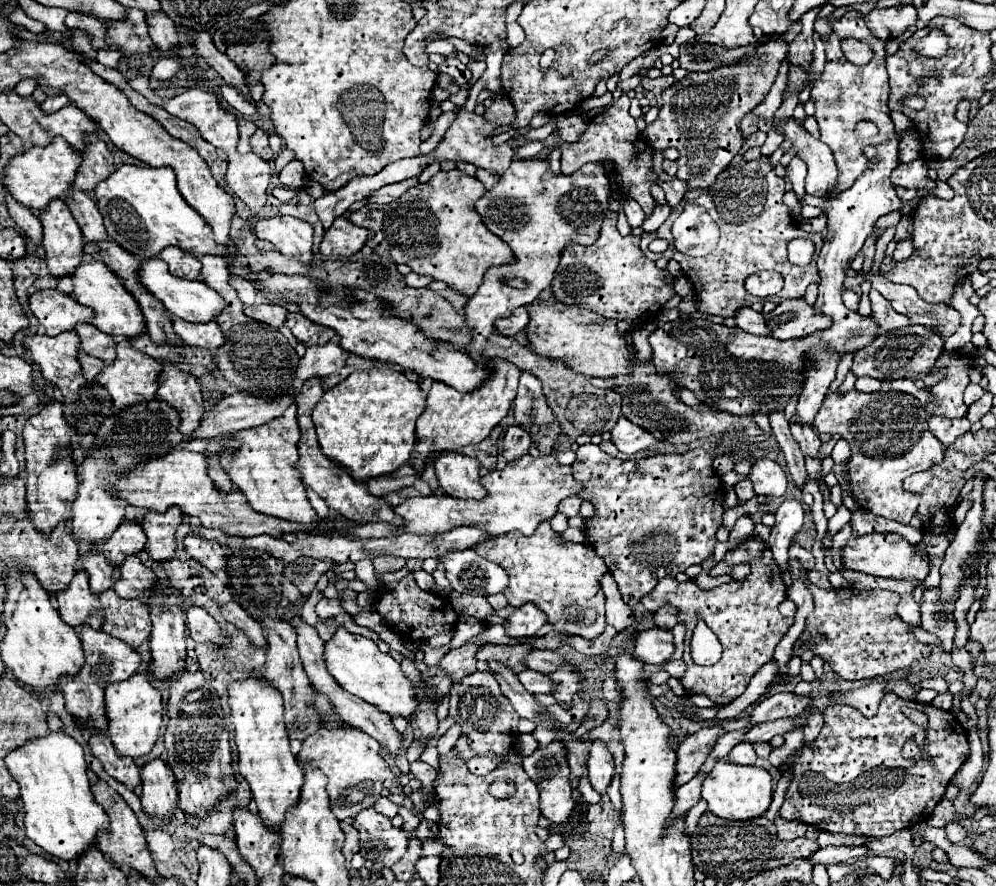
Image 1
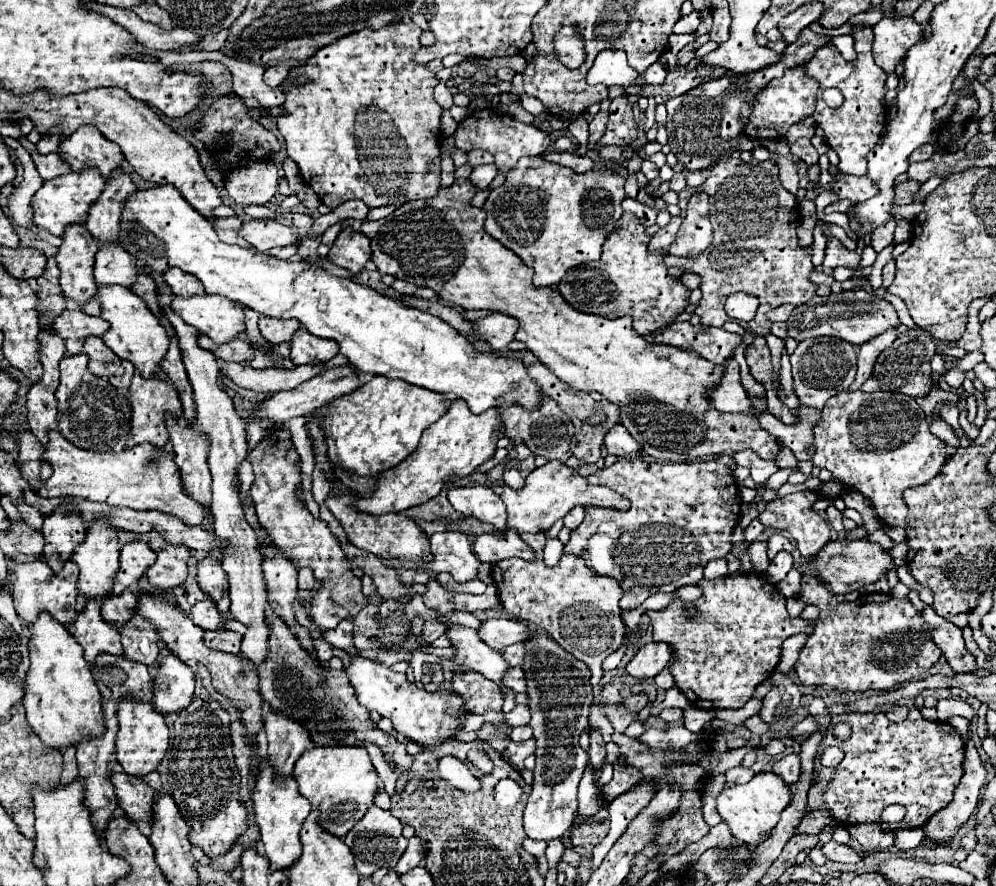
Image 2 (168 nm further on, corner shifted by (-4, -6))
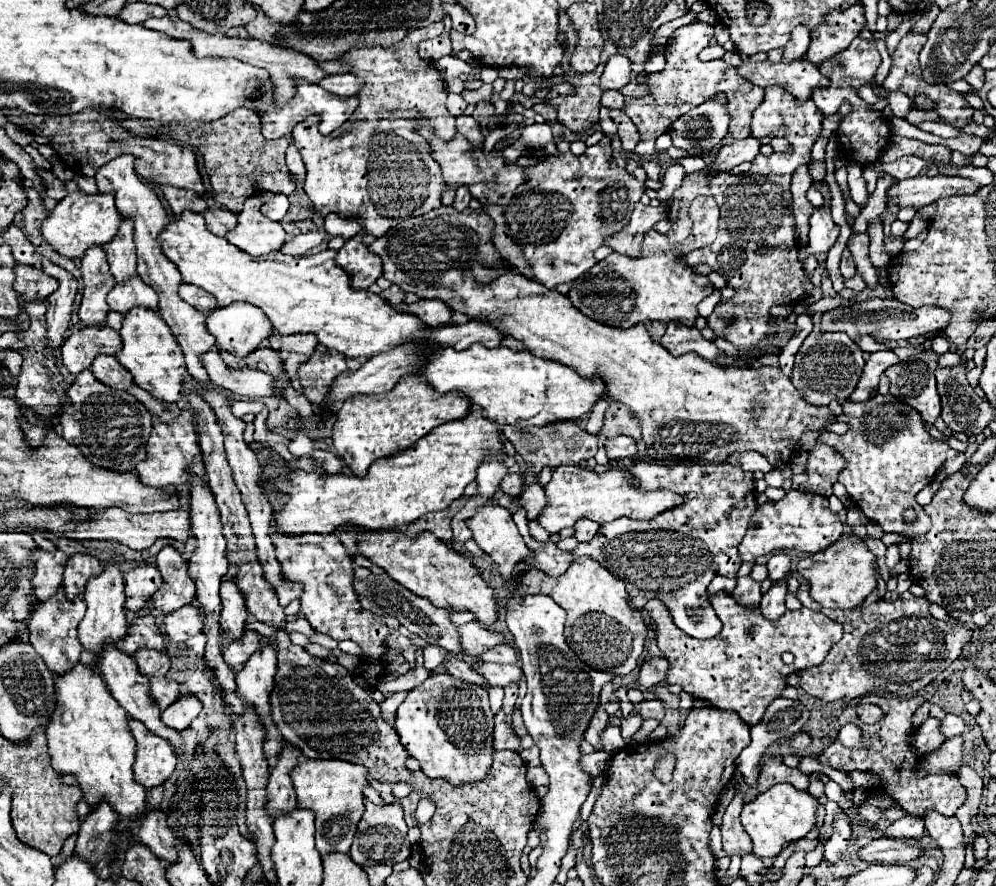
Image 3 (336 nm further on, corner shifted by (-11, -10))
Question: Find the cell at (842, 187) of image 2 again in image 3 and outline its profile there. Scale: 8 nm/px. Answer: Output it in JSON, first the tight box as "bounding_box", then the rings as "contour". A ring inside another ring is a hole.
{"bounding_box":[888,175,980,207],"contour":[[[918,175],[912,179],[898,181],[888,191],[898,207],[924,207],[934,203],[940,197],[952,195],[972,195],[980,189],[980,185],[972,179],[964,177],[944,177],[944,175]]]}

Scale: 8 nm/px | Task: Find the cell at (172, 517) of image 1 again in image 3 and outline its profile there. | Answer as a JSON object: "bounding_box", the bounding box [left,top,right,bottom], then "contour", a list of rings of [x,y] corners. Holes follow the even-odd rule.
{"bounding_box":[152,547,196,615],"contour":[[[164,547],[156,555],[156,567],[164,581],[164,585],[152,595],[152,603],[158,611],[168,615],[196,599],[196,585],[188,575],[188,561],[174,547]]]}

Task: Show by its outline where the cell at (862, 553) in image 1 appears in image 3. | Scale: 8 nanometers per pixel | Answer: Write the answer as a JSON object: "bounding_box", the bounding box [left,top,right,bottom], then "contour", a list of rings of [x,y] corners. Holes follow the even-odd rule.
{"bounding_box":[796,537,876,609],"contour":[[[842,537],[838,543],[830,545],[826,551],[804,557],[796,569],[810,585],[810,597],[828,609],[854,609],[862,605],[864,597],[868,597],[876,589],[876,571],[872,563],[876,557],[858,537]]]}

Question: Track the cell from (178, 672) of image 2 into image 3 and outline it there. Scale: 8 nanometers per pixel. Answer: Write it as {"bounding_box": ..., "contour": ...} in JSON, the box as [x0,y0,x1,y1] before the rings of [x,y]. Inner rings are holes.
{"bounding_box":[162,695,202,731],"contour":[[[188,695],[188,697],[178,699],[178,703],[170,705],[168,709],[164,709],[162,711],[162,721],[172,729],[182,731],[182,729],[190,727],[190,723],[198,717],[200,709],[202,709],[200,701],[192,695]]]}

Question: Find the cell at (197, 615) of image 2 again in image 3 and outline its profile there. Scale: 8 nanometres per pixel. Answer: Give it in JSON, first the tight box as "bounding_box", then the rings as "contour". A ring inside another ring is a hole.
{"bounding_box":[164,605,202,643],"contour":[[[194,605],[182,607],[164,617],[164,633],[176,643],[194,637],[196,633],[200,633],[200,629],[202,629],[202,611],[198,611]]]}

